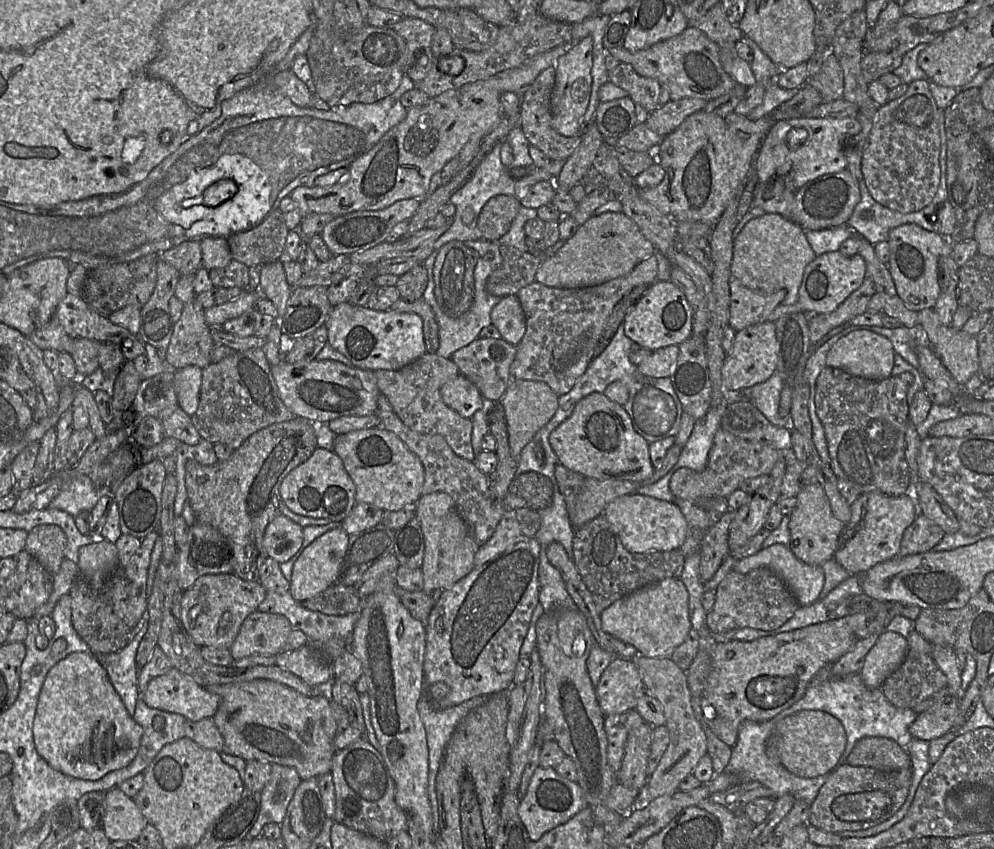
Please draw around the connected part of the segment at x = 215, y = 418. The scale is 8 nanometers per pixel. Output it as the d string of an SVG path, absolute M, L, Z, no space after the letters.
M263 348L235 351L203 368L200 401L192 422L202 439L239 448L253 433L269 425L292 420L295 415L280 398Z

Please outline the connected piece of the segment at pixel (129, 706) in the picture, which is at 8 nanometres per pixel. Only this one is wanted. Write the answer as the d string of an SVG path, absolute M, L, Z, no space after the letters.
M147 610L137 624L138 633L120 651L95 655L107 672L115 691L123 701L129 715L135 712L137 700L141 694L138 689L138 674L140 669L136 664L136 653L139 643L147 631Z

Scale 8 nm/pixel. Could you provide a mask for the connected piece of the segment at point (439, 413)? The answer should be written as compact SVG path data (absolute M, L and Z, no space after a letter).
M427 352L399 370L378 369L373 372L380 392L407 427L420 434L440 434L457 456L472 462L475 460L471 419L460 416L441 397L442 386L460 375L457 365L450 358Z

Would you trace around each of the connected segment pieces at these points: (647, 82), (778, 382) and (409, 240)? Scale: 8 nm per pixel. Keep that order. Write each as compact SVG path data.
M619 63L608 73L609 81L628 92L635 104L641 105L648 113L659 107L661 84L649 77L640 76L627 63Z
M775 372L766 382L754 385L742 390L739 395L752 402L775 426L780 426L781 422L776 417L779 415L779 402L783 382L777 372Z
M450 222L439 228L423 228L412 235L404 235L395 242L382 242L372 248L349 254L353 263L376 263L382 259L394 257L414 257L421 261L434 251L433 244L449 228Z

